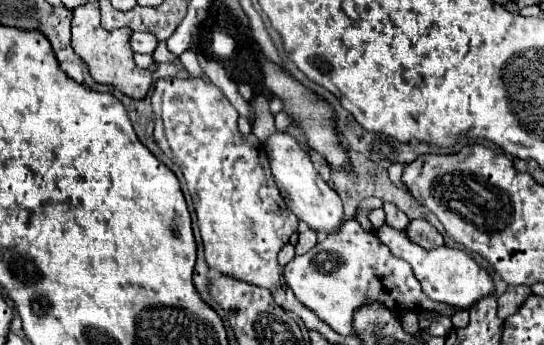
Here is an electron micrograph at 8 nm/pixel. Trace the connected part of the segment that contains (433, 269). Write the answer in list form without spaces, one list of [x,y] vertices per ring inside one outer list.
[[[383,225],[381,229],[377,229],[377,235],[381,237],[381,241],[385,241],[385,245],[389,245],[389,249],[393,249],[393,253],[397,253],[397,257],[405,259],[413,267],[415,277],[419,279],[425,295],[431,297],[433,301],[449,303],[459,309],[469,309],[481,297],[489,297],[495,293],[495,285],[491,281],[487,267],[479,265],[469,253],[465,253],[461,249],[443,245],[443,247],[435,247],[435,249],[427,251],[427,249],[415,245],[413,241],[409,241],[405,231],[391,229],[389,225]]]

